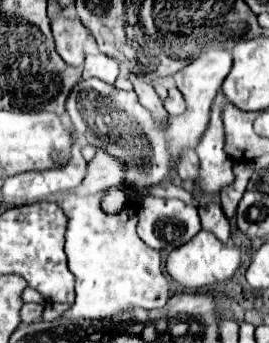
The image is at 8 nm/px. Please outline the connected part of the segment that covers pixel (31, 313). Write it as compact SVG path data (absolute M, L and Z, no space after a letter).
M25 304L21 308L21 320L25 324L33 324L39 322L43 318L43 306L41 304Z

